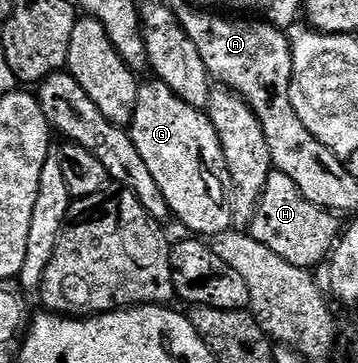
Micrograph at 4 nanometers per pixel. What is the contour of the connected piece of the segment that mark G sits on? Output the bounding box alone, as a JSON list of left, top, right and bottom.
[130,83,233,237]

